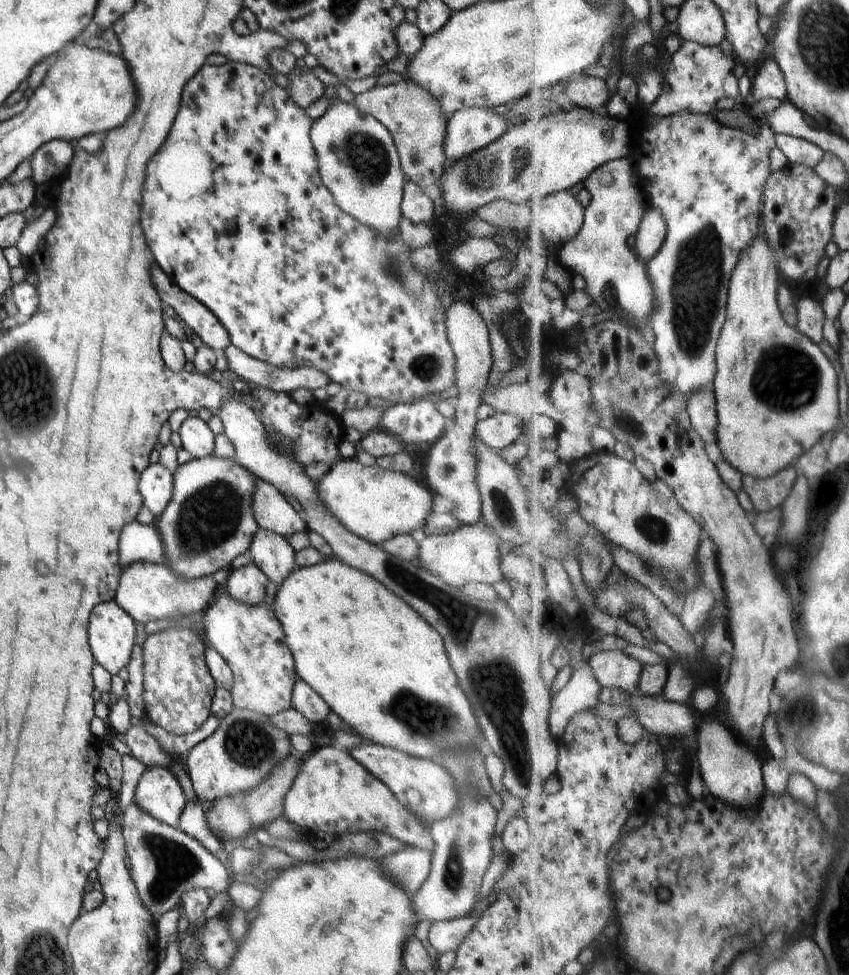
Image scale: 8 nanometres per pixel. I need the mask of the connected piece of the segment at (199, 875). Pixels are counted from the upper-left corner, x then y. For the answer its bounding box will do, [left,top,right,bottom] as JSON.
[122,801,234,917]

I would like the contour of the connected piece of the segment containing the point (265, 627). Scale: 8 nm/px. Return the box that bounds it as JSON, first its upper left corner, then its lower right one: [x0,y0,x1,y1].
[176,593,299,717]

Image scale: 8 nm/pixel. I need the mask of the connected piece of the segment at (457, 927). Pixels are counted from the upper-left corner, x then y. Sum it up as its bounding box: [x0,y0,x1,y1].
[428,903,485,955]

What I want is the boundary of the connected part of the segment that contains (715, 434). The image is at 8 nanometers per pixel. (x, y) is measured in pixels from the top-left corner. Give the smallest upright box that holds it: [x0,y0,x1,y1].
[688,389,720,444]

